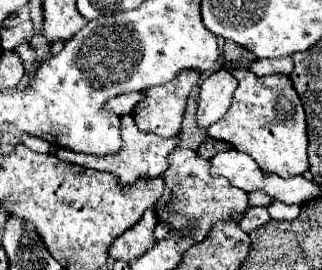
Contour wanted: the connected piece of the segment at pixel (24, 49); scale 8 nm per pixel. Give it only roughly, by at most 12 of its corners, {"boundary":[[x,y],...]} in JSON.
{"boundary":[[28,43],[16,47],[28,75],[34,75],[34,49]]}

